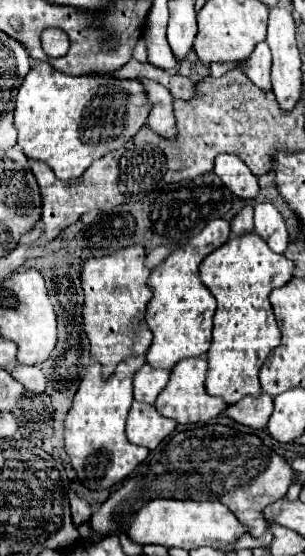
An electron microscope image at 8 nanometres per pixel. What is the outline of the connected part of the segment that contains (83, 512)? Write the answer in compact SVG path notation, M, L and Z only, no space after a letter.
M73 497L71 499L71 517L73 517L73 523L75 525L81 525L81 523L87 523L89 517L91 517L91 507L87 501L79 499L79 497Z

